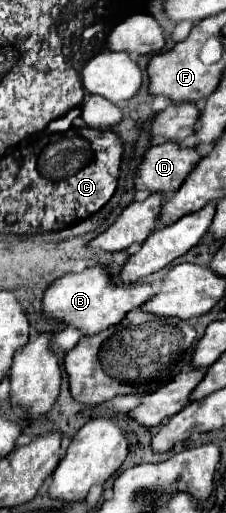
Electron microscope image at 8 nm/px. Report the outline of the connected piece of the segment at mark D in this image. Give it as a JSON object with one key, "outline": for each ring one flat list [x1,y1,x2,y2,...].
{"outline":[[172,141,158,147,150,147,138,169,134,187,174,193,200,159,202,153,196,147,182,147,180,143]]}

